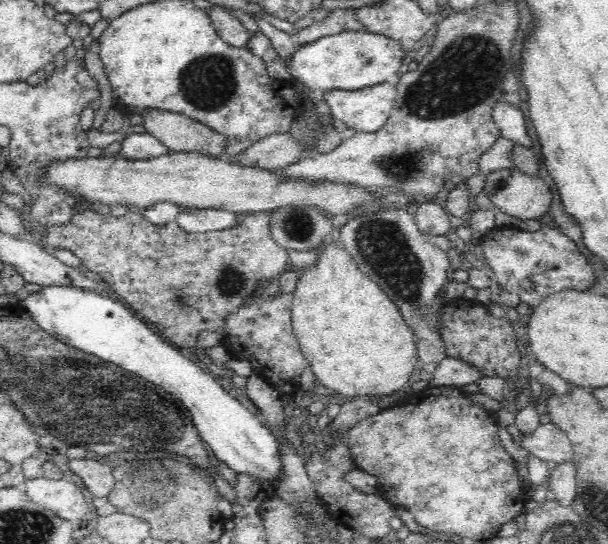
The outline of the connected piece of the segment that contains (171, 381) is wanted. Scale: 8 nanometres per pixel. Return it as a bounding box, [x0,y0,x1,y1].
[20,286,281,484]

